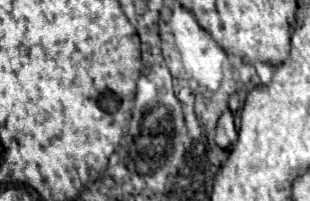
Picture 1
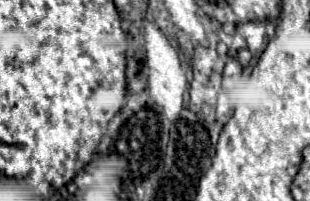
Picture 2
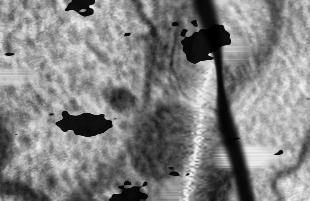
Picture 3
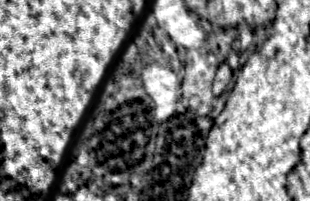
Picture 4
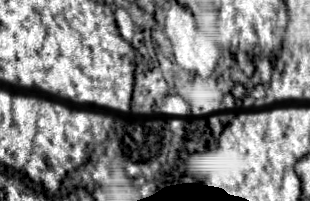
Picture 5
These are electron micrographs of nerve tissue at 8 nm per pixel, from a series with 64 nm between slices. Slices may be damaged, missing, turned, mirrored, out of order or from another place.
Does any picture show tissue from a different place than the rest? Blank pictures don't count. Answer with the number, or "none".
none

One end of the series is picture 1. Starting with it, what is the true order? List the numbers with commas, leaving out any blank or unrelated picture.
1, 3, 5, 4, 2

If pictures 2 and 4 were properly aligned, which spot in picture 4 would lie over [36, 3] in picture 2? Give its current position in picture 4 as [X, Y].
[46, 9]

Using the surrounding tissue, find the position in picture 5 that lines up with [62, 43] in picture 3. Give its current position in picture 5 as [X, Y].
[49, 62]

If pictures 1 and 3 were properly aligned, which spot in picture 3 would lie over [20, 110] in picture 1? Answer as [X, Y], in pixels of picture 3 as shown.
[32, 111]

